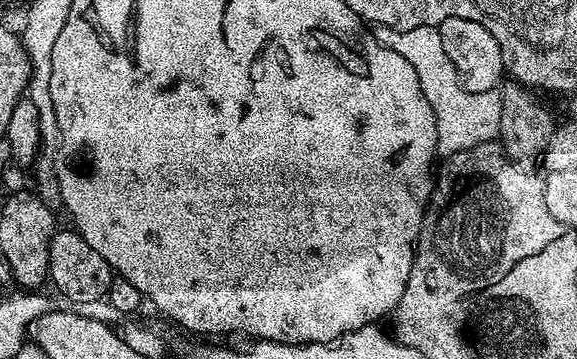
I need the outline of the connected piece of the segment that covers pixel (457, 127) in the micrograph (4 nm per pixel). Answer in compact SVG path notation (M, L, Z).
M377 26L374 33L379 42L386 44L386 48L398 52L398 56L414 64L418 84L422 84L422 96L426 96L426 100L430 100L430 108L434 108L434 120L438 124L436 148L441 155L457 154L466 148L474 148L474 144L497 141L502 120L499 93L496 90L470 92L464 87L454 64L450 64L450 56L446 56L446 48L442 48L442 36L437 27L395 30Z

